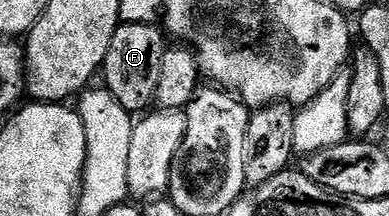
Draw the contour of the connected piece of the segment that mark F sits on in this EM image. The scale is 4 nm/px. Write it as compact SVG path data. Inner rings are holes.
M122 22L117 27L115 36L111 36L111 48L107 48L103 67L104 89L109 90L111 96L115 96L115 100L119 100L123 109L134 116L148 111L154 105L157 97L159 68L167 49L166 35L157 29L156 25Z

